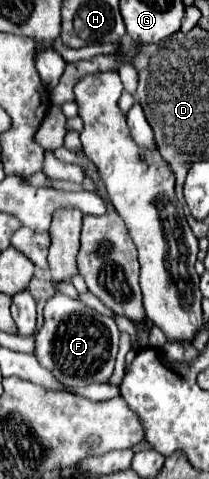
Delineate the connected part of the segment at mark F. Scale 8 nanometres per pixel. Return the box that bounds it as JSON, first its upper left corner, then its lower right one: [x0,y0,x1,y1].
[36,293,118,385]

